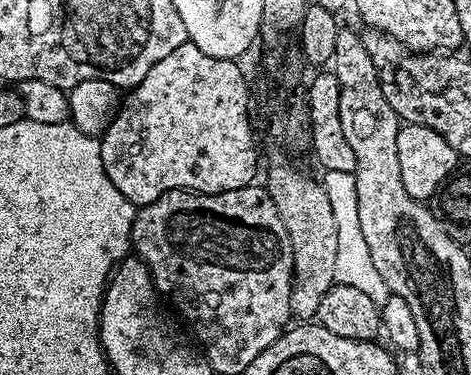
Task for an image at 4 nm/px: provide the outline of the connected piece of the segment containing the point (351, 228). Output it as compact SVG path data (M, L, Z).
M346 171L325 172L322 182L328 192L328 201L332 203L332 215L336 220L337 249L334 280L337 284L356 287L380 307L387 302L391 292L387 284L384 283L384 279L381 278L379 271L373 266L368 243L365 242L364 235L361 234L354 174Z

